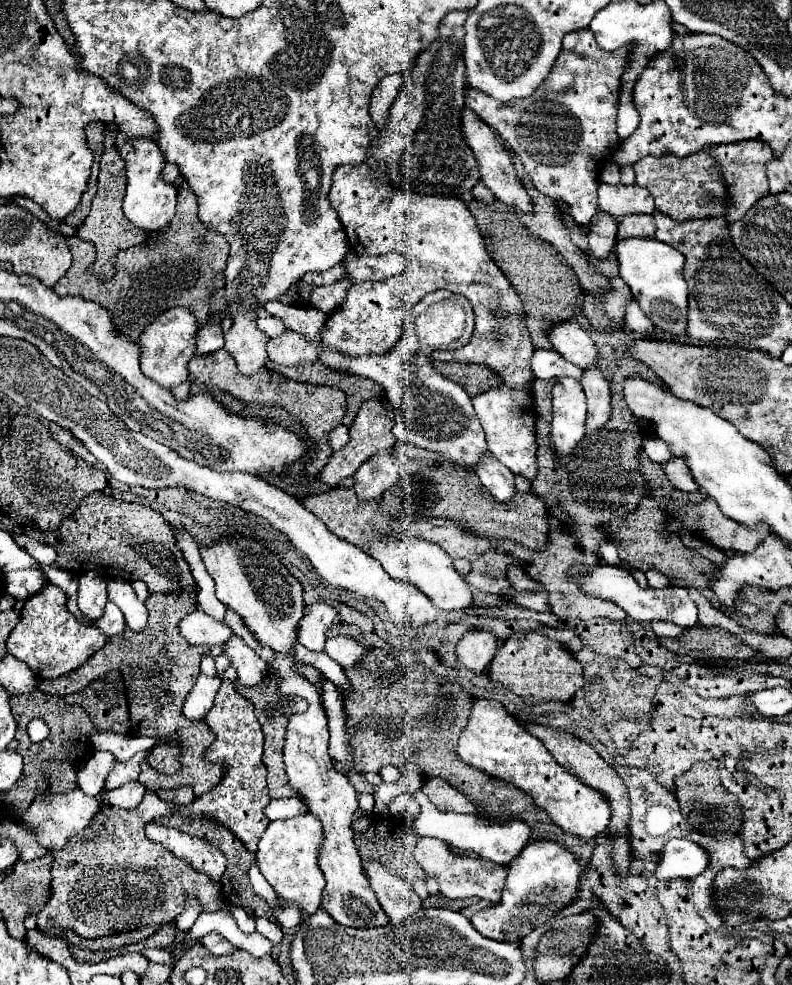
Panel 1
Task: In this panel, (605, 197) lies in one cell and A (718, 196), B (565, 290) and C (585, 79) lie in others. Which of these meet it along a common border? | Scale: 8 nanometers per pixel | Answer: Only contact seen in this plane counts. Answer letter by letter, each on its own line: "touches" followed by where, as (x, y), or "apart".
A: touches (650, 193)
B: apart
C: touches (597, 197)

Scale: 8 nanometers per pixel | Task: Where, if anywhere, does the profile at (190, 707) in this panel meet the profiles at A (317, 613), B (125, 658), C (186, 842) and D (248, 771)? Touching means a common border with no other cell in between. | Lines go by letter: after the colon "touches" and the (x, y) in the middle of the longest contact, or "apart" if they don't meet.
A: apart
B: touches (184, 701)
C: apart
D: touches (213, 700)

